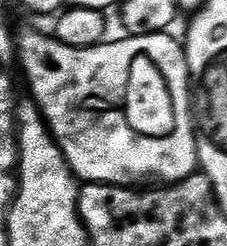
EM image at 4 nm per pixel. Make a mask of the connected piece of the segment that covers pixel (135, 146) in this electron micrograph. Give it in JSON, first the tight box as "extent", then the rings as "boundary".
{"extent":[16,30,198,186],"boundary":[[[28,30],[16,39],[16,57],[18,66],[24,69],[24,78],[32,89],[31,101],[36,103],[39,110],[44,113],[44,119],[48,122],[48,130],[52,133],[52,139],[58,144],[58,148],[64,153],[64,159],[68,162],[77,179],[88,184],[107,184],[109,186],[122,186],[125,184],[140,184],[143,178],[161,178],[161,183],[171,184],[181,182],[183,178],[197,173],[198,159],[196,157],[196,132],[192,117],[192,87],[188,81],[188,61],[184,55],[184,47],[179,41],[171,38],[171,33],[151,34],[150,36],[120,36],[117,42],[105,41],[98,46],[90,48],[70,48],[62,44],[51,33],[39,34],[36,30]]]}

